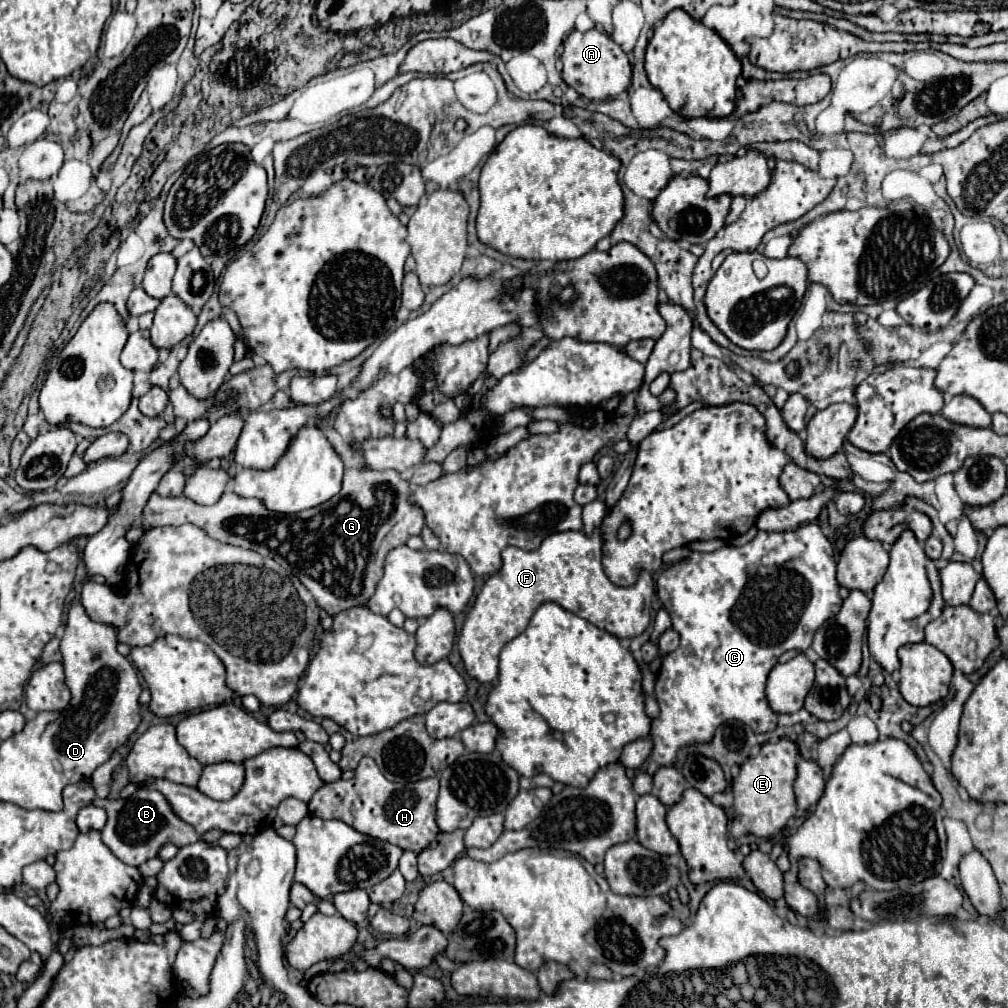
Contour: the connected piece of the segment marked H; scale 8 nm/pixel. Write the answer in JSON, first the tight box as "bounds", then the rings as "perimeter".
{"bounds":[308,757,438,853],"perimeter":[[[362,757],[354,777],[344,781],[326,783],[318,789],[308,803],[312,815],[320,819],[338,819],[346,825],[352,825],[356,831],[376,837],[380,841],[388,841],[398,845],[400,849],[408,849],[420,853],[438,837],[438,825],[434,819],[438,799],[438,779],[422,779],[416,783],[392,783],[388,781],[372,757]]]}

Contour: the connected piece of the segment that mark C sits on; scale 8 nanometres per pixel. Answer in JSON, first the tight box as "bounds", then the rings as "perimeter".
{"bounds":[646,523,842,775],"perimeter":[[[806,523],[800,525],[794,531],[788,533],[766,533],[766,531],[758,531],[756,537],[746,543],[744,547],[734,547],[734,545],[724,545],[718,551],[712,553],[690,553],[688,561],[678,561],[670,567],[666,567],[658,581],[656,581],[656,593],[660,597],[660,601],[664,603],[664,609],[668,611],[670,619],[672,619],[672,627],[680,633],[680,645],[676,651],[668,653],[662,661],[660,673],[656,677],[656,699],[660,703],[660,717],[656,717],[652,721],[652,741],[654,741],[654,751],[648,759],[648,767],[646,771],[650,775],[654,775],[658,771],[658,767],[664,765],[674,765],[676,761],[676,753],[680,747],[692,745],[692,743],[708,743],[712,741],[712,733],[716,731],[718,725],[722,725],[724,721],[736,719],[746,723],[748,727],[752,727],[754,733],[768,733],[776,727],[778,715],[764,703],[764,685],[766,685],[766,677],[772,671],[772,667],[778,663],[778,657],[786,651],[800,651],[800,649],[808,649],[812,645],[812,637],[816,633],[816,629],[828,621],[830,617],[834,617],[840,611],[842,599],[838,595],[838,581],[836,581],[836,561],[834,561],[834,549],[830,545],[830,541],[826,539],[826,535],[822,533],[822,529],[816,523]]]}

